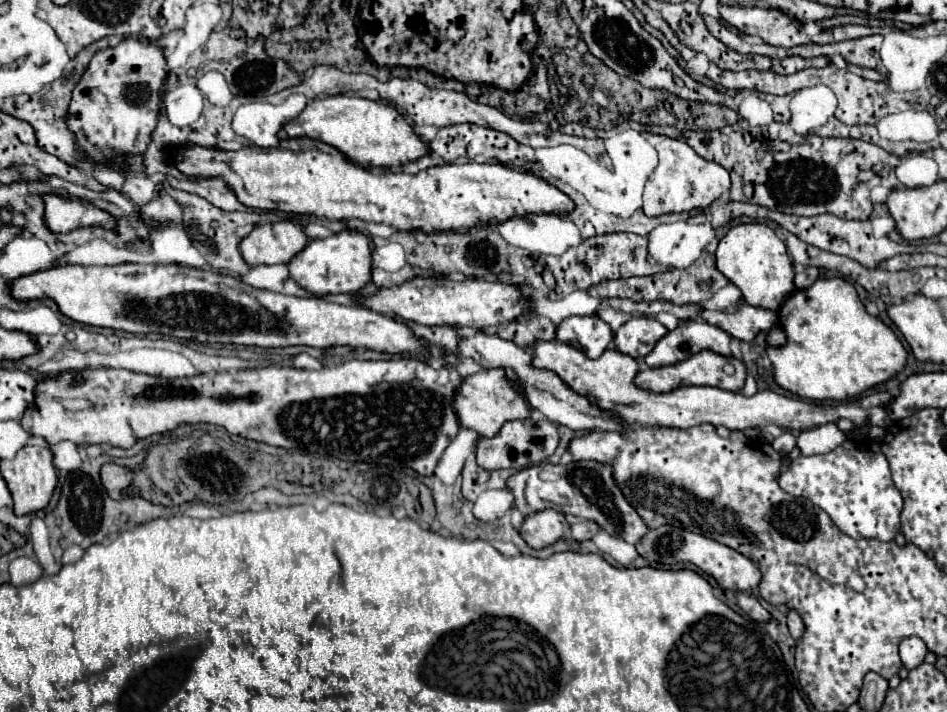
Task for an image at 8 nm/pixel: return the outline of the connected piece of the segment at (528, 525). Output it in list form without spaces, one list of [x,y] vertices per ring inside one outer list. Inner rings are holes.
[[[543,510],[537,514],[531,514],[525,518],[523,528],[521,528],[523,540],[531,548],[545,548],[557,542],[559,538],[569,536],[569,524],[565,516],[557,510]]]

